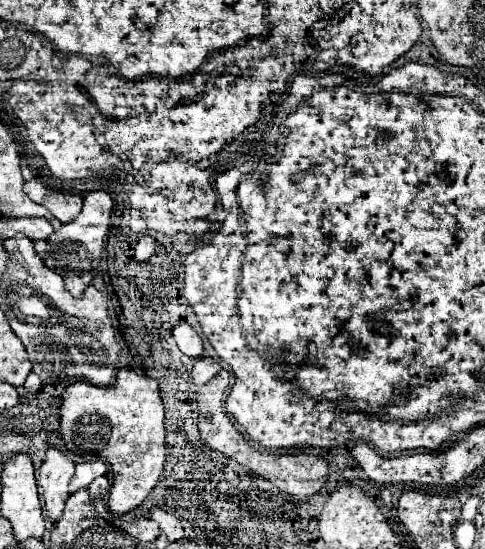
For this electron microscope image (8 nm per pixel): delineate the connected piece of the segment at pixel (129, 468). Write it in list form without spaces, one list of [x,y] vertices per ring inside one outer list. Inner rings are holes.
[[[121,367],[115,385],[97,387],[87,381],[71,383],[59,407],[59,435],[71,453],[93,453],[107,459],[113,473],[113,485],[109,491],[109,509],[113,513],[127,513],[141,505],[145,497],[163,479],[163,401],[159,401],[157,381],[147,375],[137,375],[133,369]]]

